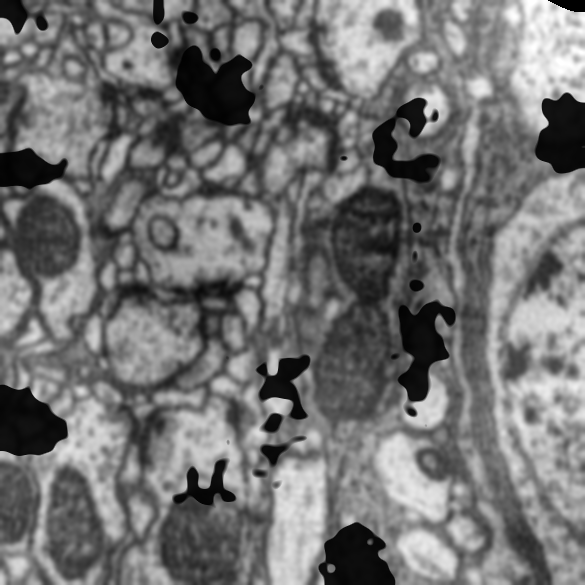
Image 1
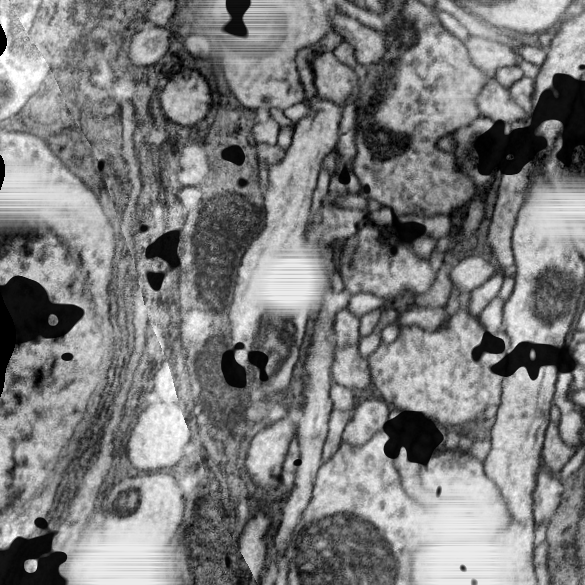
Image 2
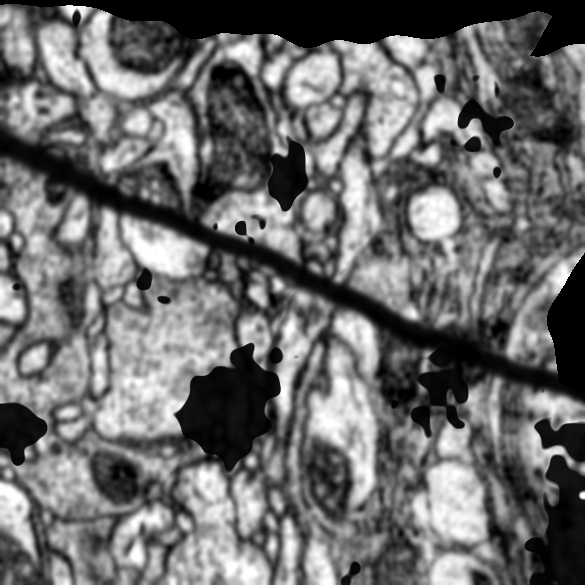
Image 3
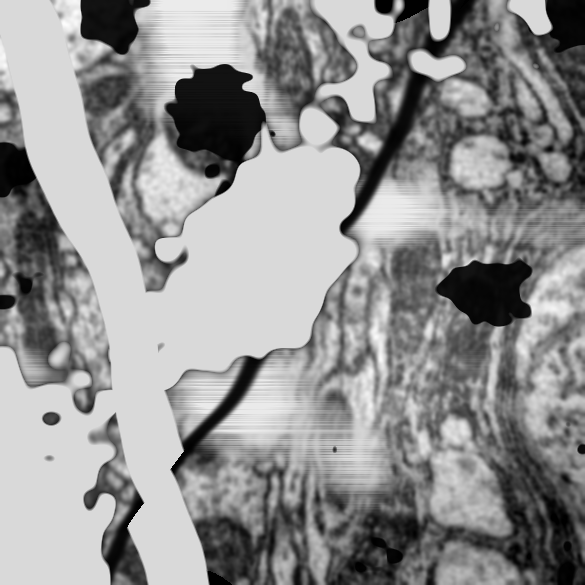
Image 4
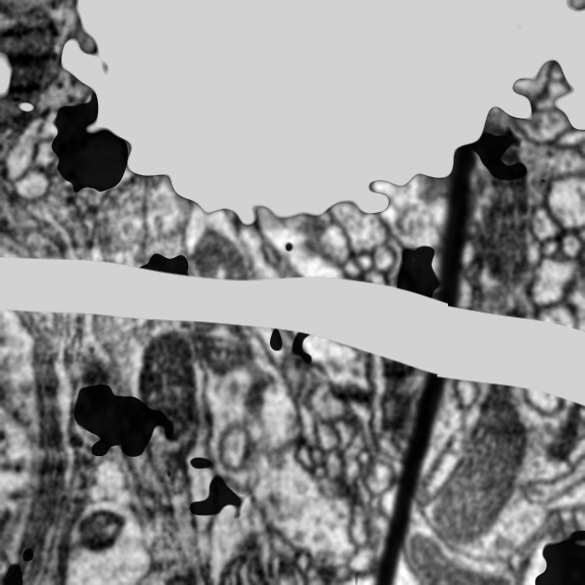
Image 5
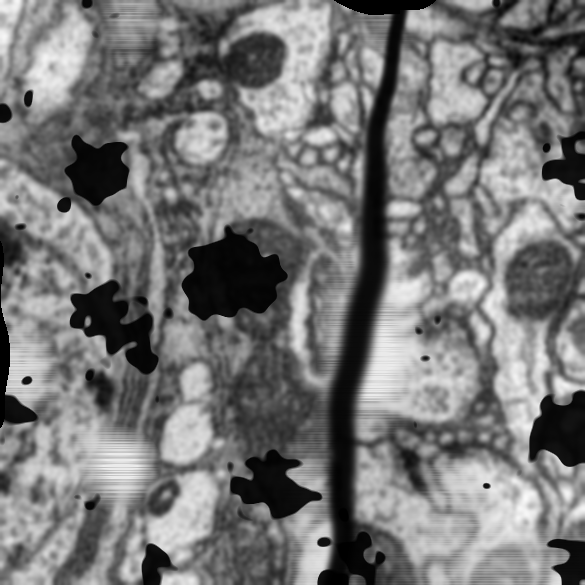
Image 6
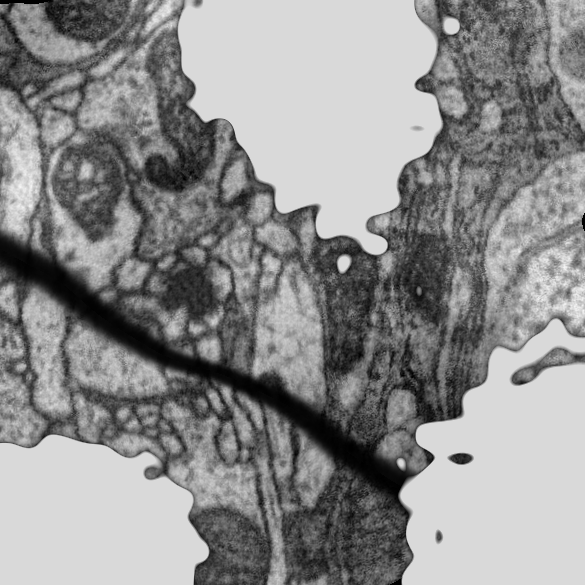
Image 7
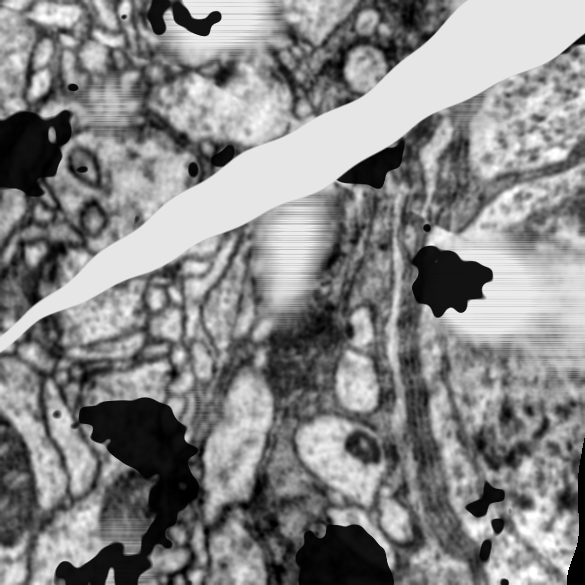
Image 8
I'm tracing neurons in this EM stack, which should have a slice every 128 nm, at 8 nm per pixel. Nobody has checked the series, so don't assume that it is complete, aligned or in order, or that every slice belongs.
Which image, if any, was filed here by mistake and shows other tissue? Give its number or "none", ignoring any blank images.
none

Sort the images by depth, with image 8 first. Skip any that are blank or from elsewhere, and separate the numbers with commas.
8, 1, 6, 2, 7, 3, 4, 5

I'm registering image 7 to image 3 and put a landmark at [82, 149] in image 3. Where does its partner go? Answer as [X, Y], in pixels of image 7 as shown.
[26, 118]

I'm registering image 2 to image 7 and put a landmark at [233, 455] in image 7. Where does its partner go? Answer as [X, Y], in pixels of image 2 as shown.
[331, 459]

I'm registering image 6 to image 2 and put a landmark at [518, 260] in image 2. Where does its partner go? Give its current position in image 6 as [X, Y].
[493, 249]

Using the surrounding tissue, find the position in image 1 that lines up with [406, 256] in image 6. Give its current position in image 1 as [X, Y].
[170, 218]

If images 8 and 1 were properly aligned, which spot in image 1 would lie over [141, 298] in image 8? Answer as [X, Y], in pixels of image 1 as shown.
[197, 324]

